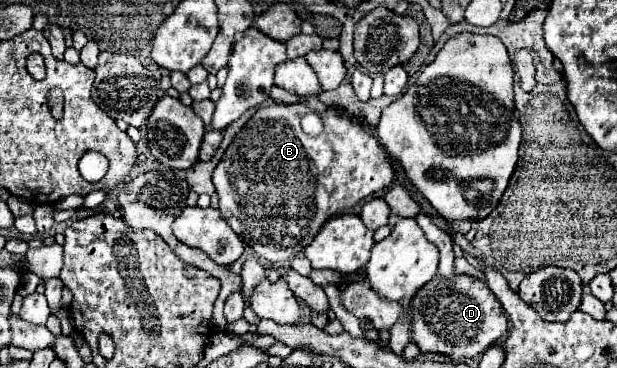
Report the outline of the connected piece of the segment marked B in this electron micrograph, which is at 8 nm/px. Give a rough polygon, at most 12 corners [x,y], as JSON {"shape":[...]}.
{"shape":[[260,107],[212,173],[222,217],[272,263],[394,179],[334,109]]}

